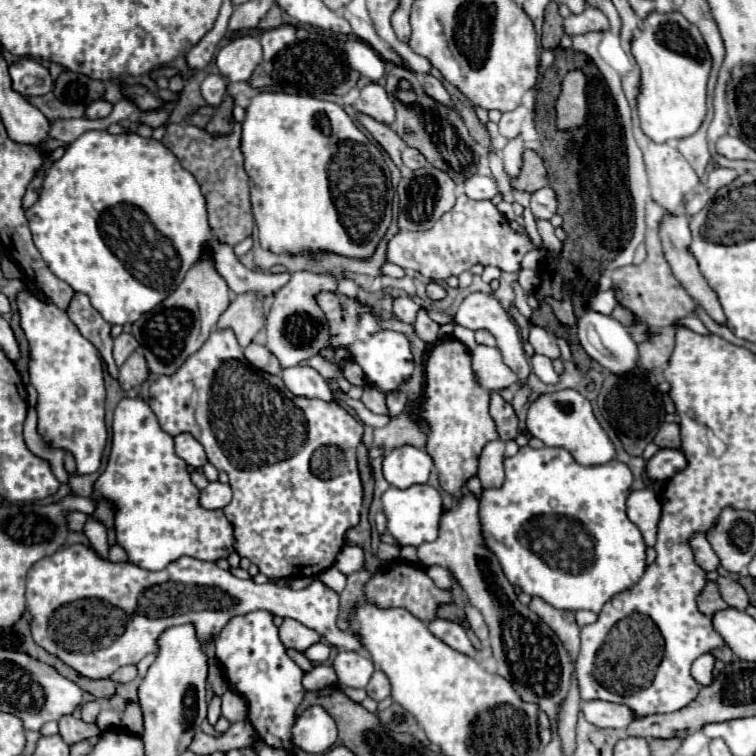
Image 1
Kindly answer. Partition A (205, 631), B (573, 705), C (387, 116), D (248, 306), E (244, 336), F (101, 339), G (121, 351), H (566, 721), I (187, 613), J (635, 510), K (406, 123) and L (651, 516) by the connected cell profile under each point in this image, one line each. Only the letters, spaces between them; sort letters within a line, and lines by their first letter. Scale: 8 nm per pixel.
A I
B H
C
D E
F
G
J L
K

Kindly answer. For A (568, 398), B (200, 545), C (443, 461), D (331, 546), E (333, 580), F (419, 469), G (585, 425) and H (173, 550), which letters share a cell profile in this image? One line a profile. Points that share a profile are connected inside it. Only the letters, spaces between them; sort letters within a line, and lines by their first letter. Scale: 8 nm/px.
A G
B H
C
D
E
F

